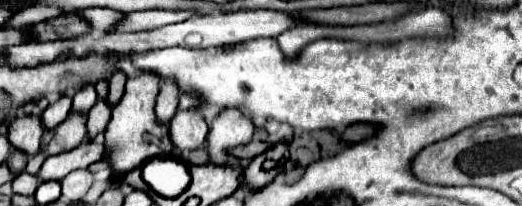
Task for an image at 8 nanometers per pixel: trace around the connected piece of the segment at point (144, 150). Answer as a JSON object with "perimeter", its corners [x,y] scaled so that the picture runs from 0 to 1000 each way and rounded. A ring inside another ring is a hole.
{"perimeter":[[[270,359],[262,379],[247,379],[243,417],[239,417],[239,456],[232,476],[232,495],[216,524],[213,553],[213,592],[205,602],[201,631],[201,786],[209,786],[213,806],[213,893],[228,903],[232,864],[251,835],[262,825],[266,806],[274,806],[278,786],[285,786],[289,767],[305,767],[308,748],[320,757],[328,748],[331,709],[324,680],[324,621],[320,612],[305,612],[297,592],[297,476],[305,456],[305,369],[301,359]],[[312,670],[312,728],[308,728],[308,680]]]}

